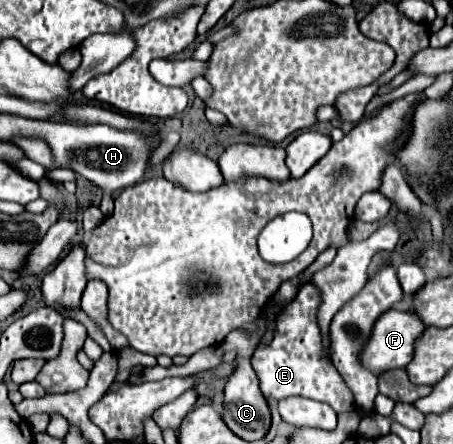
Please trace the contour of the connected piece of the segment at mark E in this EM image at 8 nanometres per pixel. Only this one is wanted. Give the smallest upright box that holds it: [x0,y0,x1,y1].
[251,282,355,412]

